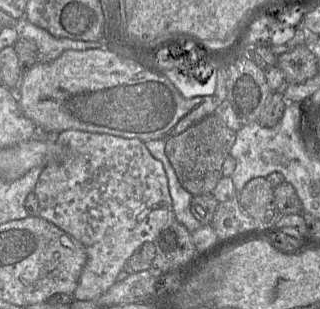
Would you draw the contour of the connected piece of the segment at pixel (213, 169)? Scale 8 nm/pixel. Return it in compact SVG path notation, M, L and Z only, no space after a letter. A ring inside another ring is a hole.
M215 114L209 115L181 134L165 142L165 154L173 166L184 189L193 196L211 194L223 177L222 166L236 139L236 131L230 129Z

